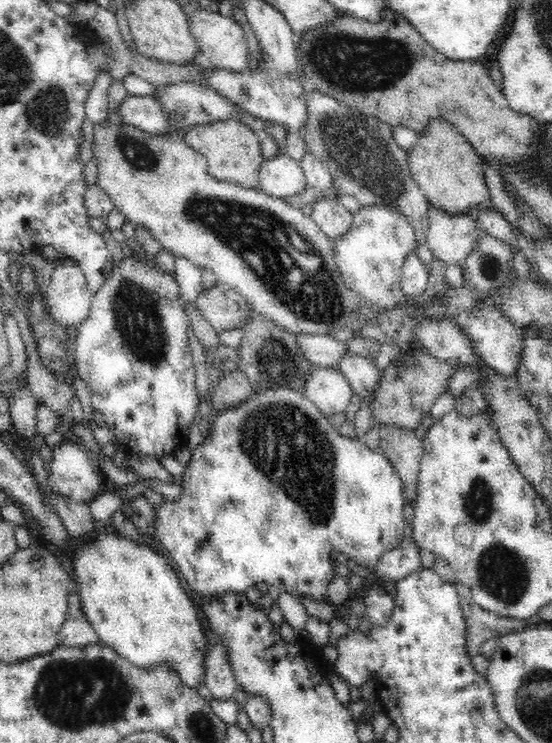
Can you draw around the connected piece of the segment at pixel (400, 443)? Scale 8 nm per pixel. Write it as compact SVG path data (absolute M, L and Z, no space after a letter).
M383 425L380 429L379 450L399 474L406 502L414 502L419 481L419 464L423 455L423 440L414 431L400 427Z

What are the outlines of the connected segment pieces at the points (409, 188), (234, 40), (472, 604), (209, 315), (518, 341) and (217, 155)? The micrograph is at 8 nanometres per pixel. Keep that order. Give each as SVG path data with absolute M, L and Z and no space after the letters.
M307 87L302 97L306 101L306 120L296 131L300 131L307 150L330 172L331 181L341 194L351 194L362 207L380 204L403 210L415 225L416 236L419 237L417 255L428 268L433 256L422 234L428 228L430 202L414 181L407 161L408 149L400 146L393 137L393 126L313 87Z
M191 1L183 2L183 9L186 16L192 23L192 35L200 43L199 60L206 58L219 69L232 72L232 74L241 74L248 70L248 42L242 26L236 22L233 17L220 15L220 12L211 12L208 9L201 8Z
M455 582L457 593L461 600L461 609L466 619L467 653L478 656L480 645L490 638L498 639L514 630L528 626L534 620L518 620L506 618L496 613L484 610L474 600L471 588L462 583Z
M224 284L205 288L196 298L194 307L218 333L238 327L240 320L247 317L250 320L252 315L248 301Z
M482 307L479 311L469 314L464 331L472 341L476 359L482 365L488 366L488 369L504 377L517 374L523 355L523 331L521 328L514 327L514 324L506 321L506 318L502 317L502 313L492 311L490 307Z
M238 119L194 125L188 129L183 139L190 148L207 158L210 176L220 182L237 184L244 188L259 188L260 166L265 161L260 150L262 148L260 140L263 135L252 131L252 128Z

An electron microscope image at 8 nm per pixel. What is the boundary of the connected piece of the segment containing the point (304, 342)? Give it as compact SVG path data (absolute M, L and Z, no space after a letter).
M297 334L300 350L314 367L337 369L339 362L348 352L345 342L338 342L331 335Z

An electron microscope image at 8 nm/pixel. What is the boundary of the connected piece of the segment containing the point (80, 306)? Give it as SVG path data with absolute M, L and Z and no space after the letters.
M65 258L54 262L47 293L50 314L60 329L77 327L89 315L93 292L76 261Z

